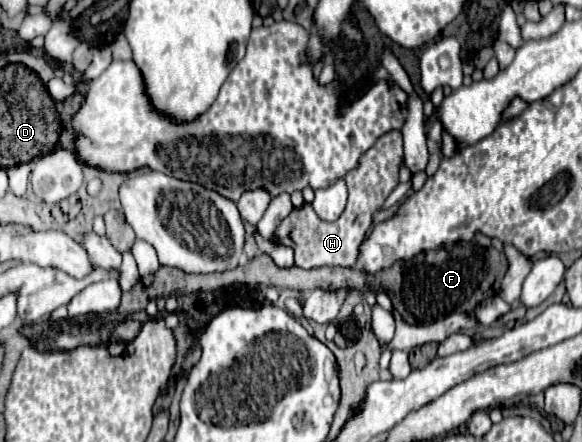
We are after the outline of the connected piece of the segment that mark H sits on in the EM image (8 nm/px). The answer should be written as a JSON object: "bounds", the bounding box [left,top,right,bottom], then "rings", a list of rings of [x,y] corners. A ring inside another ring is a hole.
{"bounds":[274,131,404,269],"rings":[[[390,131],[382,137],[376,139],[376,143],[360,157],[358,167],[348,171],[346,181],[348,181],[348,207],[340,215],[336,223],[322,221],[314,209],[306,203],[300,209],[294,209],[278,227],[274,241],[284,243],[294,249],[296,253],[296,265],[304,269],[312,267],[354,267],[356,265],[356,255],[358,247],[368,233],[372,225],[372,213],[382,207],[386,197],[392,193],[392,189],[398,183],[398,167],[402,163],[404,149],[402,149],[402,133],[400,131]]]}

